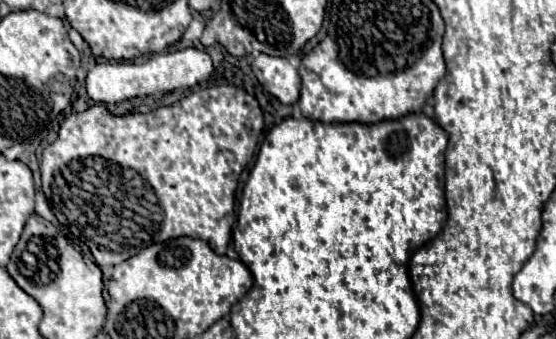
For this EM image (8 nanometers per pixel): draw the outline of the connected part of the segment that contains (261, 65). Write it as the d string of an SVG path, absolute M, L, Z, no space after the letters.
M257 54L251 64L251 70L259 84L281 104L295 104L299 100L301 78L289 58Z

